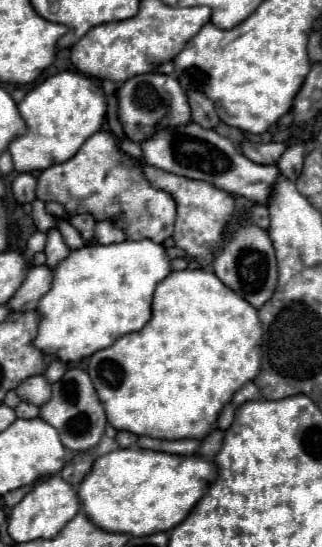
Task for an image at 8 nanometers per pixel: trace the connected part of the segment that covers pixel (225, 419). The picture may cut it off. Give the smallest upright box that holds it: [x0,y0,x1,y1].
[217,403,235,431]

